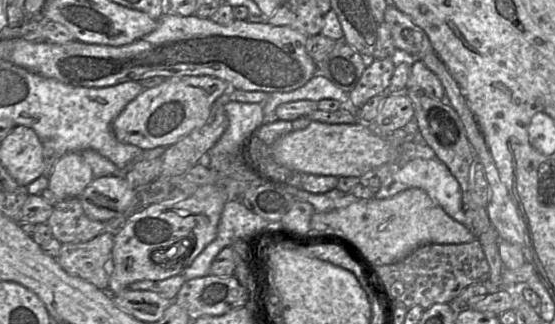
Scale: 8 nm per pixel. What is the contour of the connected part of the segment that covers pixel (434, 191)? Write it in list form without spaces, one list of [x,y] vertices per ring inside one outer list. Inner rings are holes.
[[[434,157],[431,159],[415,158],[410,160],[381,182],[381,186],[375,193],[374,198],[380,200],[387,199],[410,188],[419,188],[427,192],[452,219],[471,231],[471,220],[466,217],[462,209],[462,194],[459,183],[448,167],[439,159]]]

